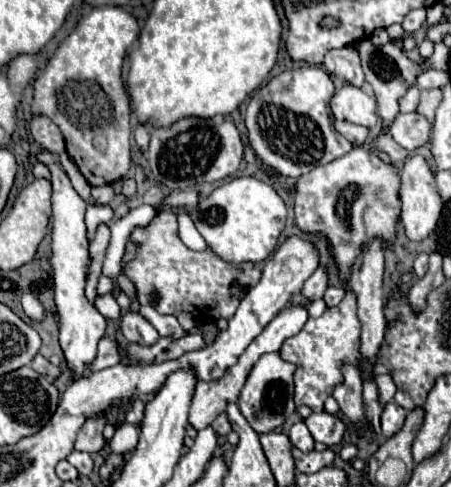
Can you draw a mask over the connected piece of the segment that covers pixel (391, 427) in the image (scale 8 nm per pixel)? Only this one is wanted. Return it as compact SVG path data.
M387 403L385 409L383 409L383 415L381 415L381 429L383 429L383 435L389 439L393 437L401 427L403 427L403 421L405 421L405 415L407 411L395 403Z

